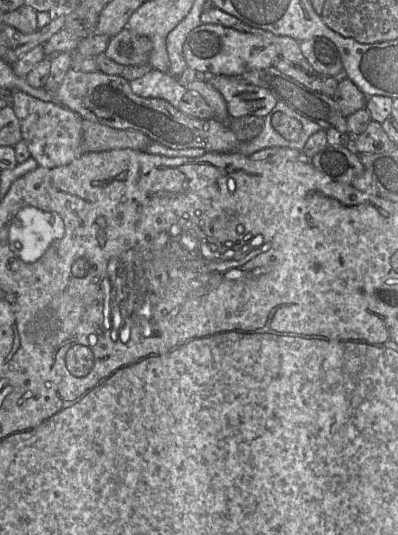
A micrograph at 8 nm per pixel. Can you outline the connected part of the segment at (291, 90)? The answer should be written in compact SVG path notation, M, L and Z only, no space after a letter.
M272 66L261 70L253 70L239 77L248 84L268 89L278 101L283 101L295 112L318 123L323 129L335 128L341 133L349 133L348 117L344 116L336 100L320 91L314 90L296 79L282 73Z

